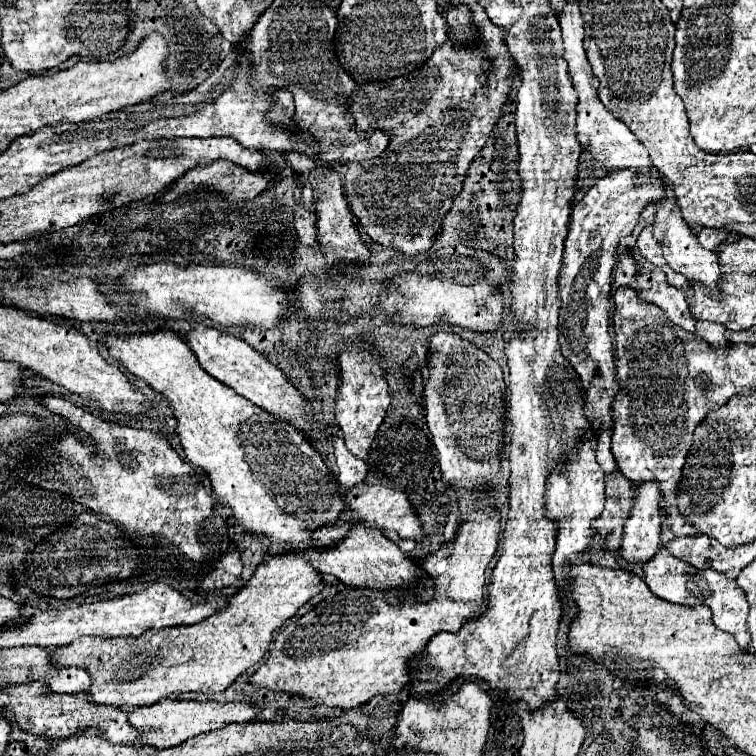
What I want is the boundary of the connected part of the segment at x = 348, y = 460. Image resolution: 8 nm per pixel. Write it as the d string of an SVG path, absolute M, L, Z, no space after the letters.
M339 436L335 438L333 442L333 448L335 448L335 458L337 458L337 466L339 466L339 484L345 486L345 488L351 488L351 484L359 484L367 478L367 464L359 458L355 458L347 446L345 446L345 440Z

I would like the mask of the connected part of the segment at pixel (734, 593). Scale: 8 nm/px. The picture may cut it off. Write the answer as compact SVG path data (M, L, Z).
M665 546L659 548L659 554L655 554L647 564L643 564L643 574L645 582L651 588L651 592L667 602L675 604L685 604L685 606L697 606L697 604L707 604L713 610L713 624L719 630L731 632L741 648L749 648L749 632L745 626L747 620L747 598L745 592L737 586L735 580L727 578L725 574L719 574L715 570L697 570L691 568L691 564L671 556Z

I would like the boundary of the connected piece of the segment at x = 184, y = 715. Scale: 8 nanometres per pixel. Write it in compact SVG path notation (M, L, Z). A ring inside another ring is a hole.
M163 698L153 706L139 706L131 710L129 722L141 732L135 744L151 744L157 748L171 748L201 732L211 732L231 723L245 723L259 714L261 706L251 702L197 702L197 700L171 700Z

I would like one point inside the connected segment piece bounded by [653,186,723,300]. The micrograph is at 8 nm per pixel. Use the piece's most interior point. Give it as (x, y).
(683, 253)

